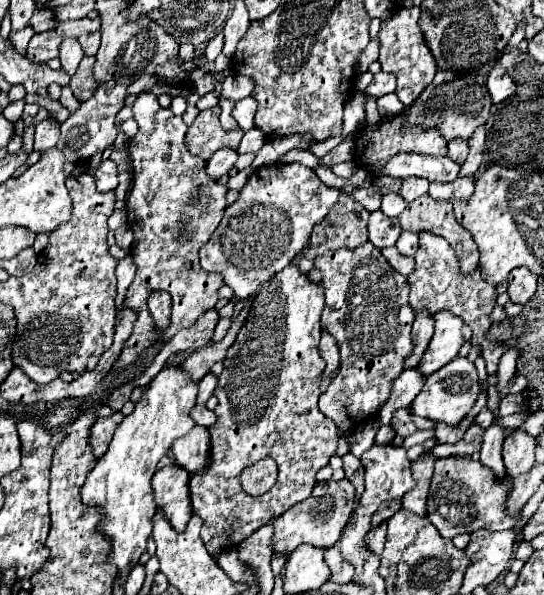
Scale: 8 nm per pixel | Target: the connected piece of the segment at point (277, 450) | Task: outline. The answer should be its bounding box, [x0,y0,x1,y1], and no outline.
[190,264,338,558]

